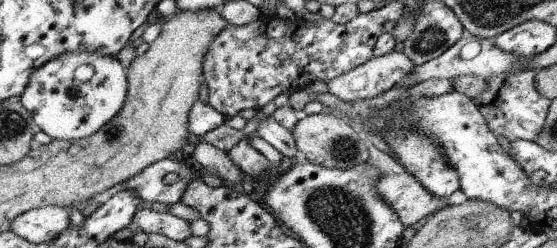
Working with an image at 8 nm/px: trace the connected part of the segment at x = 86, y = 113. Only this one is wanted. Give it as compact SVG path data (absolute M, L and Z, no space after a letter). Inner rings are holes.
M63 53L35 69L18 97L37 130L52 140L82 140L109 123L126 96L126 70L114 57Z

